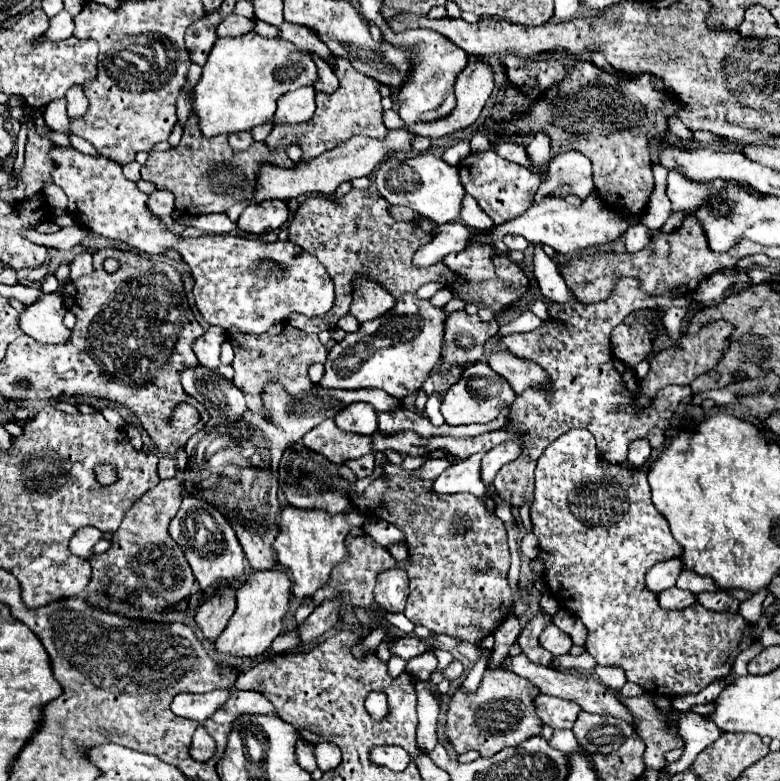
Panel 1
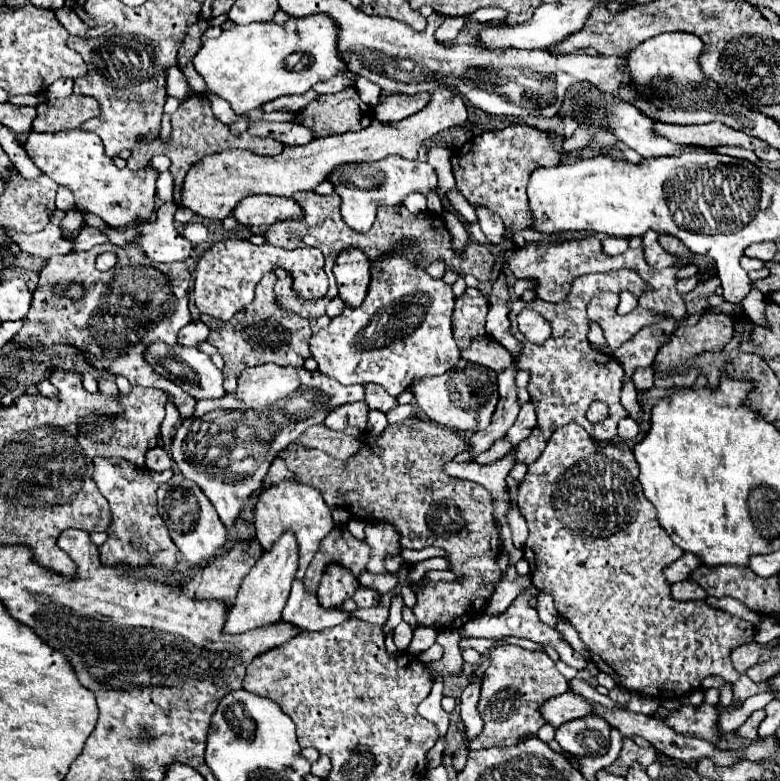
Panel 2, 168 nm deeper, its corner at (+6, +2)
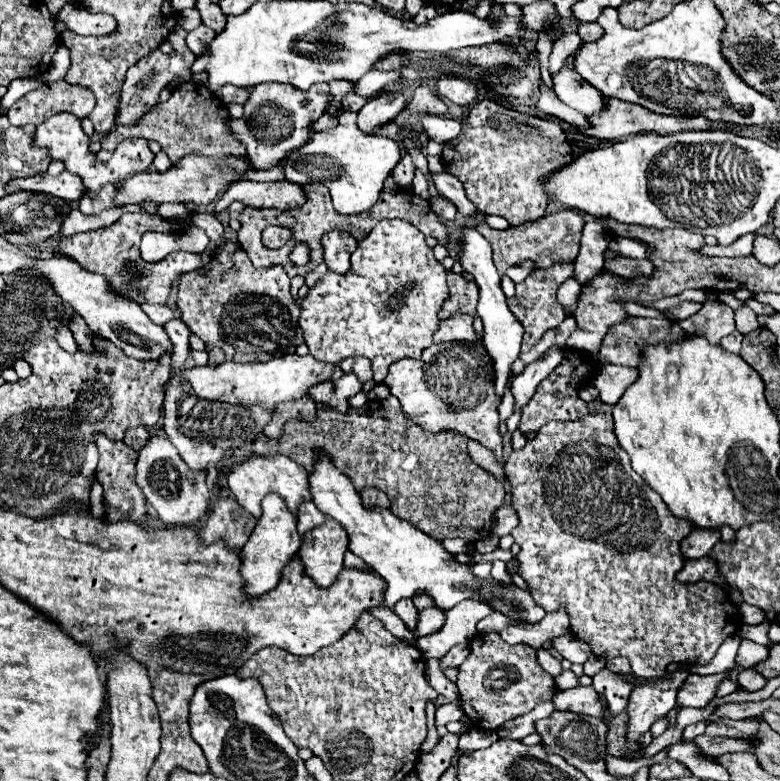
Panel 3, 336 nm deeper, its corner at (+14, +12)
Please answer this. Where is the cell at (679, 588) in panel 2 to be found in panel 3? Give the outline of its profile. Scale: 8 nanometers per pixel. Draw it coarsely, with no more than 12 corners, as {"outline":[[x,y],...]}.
{"outline":[[712,558],[686,560],[678,582],[724,584]]}

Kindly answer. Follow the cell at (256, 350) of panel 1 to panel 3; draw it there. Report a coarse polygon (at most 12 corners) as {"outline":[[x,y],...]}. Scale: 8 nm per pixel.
{"outline":[[244,250],[180,276],[208,366],[294,352],[300,306],[282,266]]}

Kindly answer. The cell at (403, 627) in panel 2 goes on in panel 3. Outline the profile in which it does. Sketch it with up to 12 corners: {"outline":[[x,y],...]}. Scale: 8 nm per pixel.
{"outline":[[326,456],[314,504],[388,582],[384,606],[424,592],[450,610],[472,598],[530,624],[530,592],[476,578],[388,508],[364,510]]}

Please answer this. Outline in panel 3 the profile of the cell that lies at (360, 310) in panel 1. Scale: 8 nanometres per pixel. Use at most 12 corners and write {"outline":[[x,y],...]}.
{"outline":[[342,230],[322,238],[328,270],[346,274],[356,238]]}

